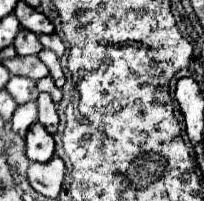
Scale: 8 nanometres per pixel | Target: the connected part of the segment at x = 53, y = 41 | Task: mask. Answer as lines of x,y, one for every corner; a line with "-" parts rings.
43,34
43,36
39,36
39,42
43,44
43,48
53,50
57,56
65,54
65,44
61,42
61,38
57,34

